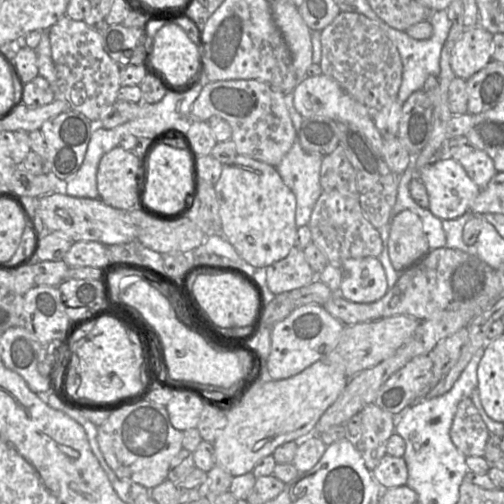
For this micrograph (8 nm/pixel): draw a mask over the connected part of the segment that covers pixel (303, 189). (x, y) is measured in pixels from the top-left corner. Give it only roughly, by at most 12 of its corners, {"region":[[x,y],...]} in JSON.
{"region":[[297,139],[276,166],[296,197],[297,228],[323,192],[324,156]]}

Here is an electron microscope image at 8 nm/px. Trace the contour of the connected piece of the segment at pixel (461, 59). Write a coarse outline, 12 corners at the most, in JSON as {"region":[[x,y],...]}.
{"region":[[466,29],[454,44],[451,68],[469,79],[493,54],[493,34]]}

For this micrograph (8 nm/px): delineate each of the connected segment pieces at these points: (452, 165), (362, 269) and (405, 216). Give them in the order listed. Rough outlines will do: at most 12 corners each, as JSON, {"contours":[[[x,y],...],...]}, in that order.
{"contours":[[[452,157],[418,178],[440,220],[461,217],[481,191]],[[376,257],[347,259],[338,293],[372,303],[387,292]],[[397,214],[388,256],[401,273],[429,251],[419,216]]]}

